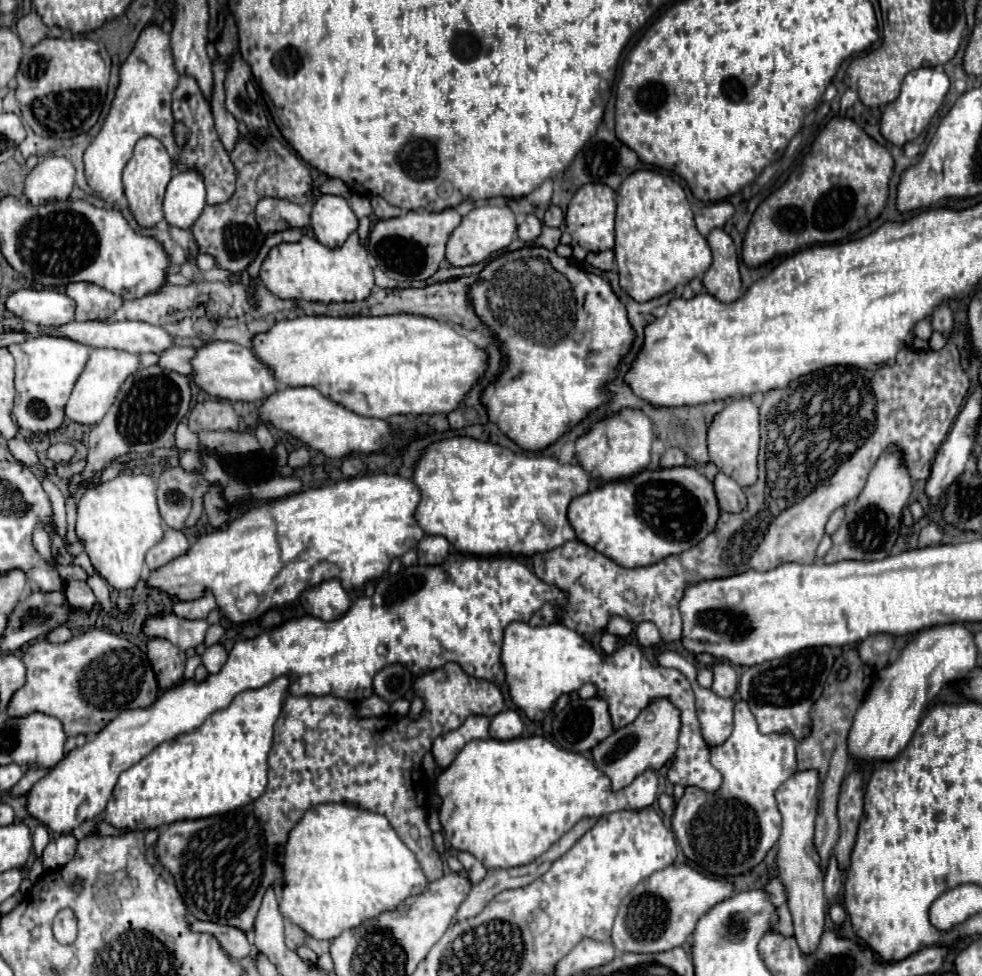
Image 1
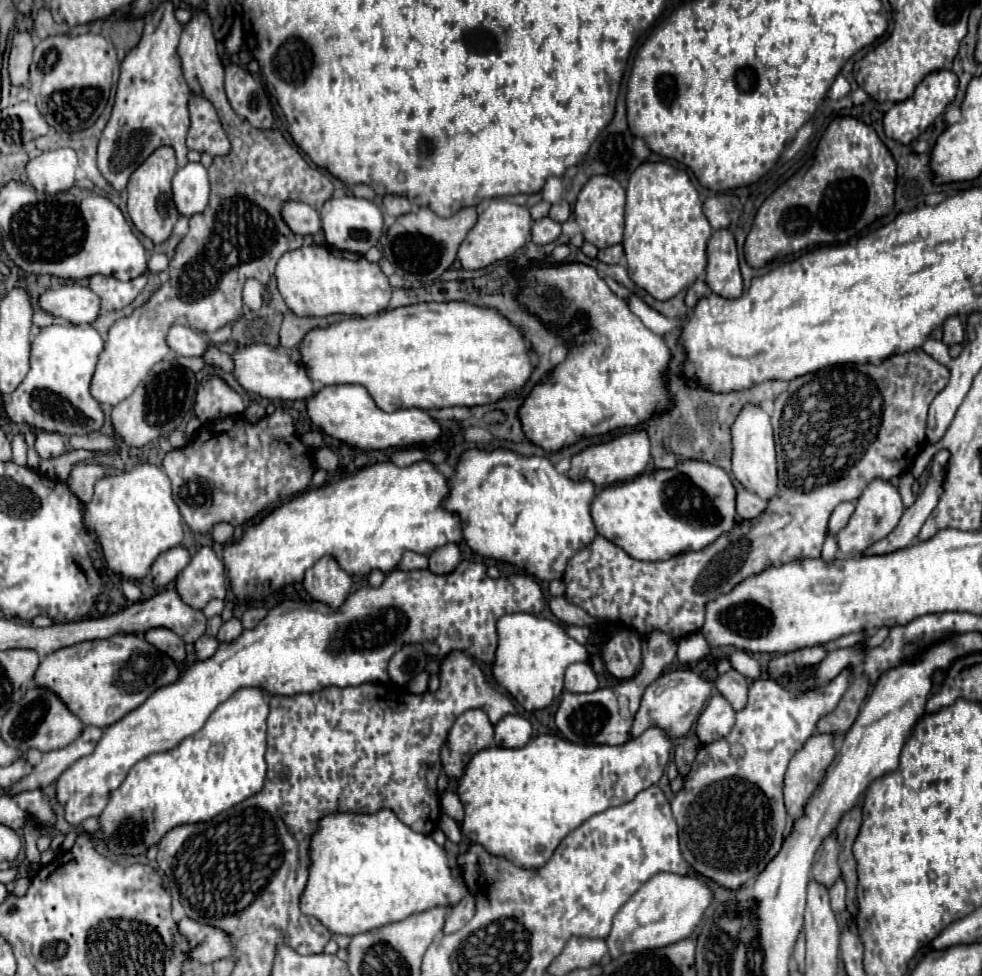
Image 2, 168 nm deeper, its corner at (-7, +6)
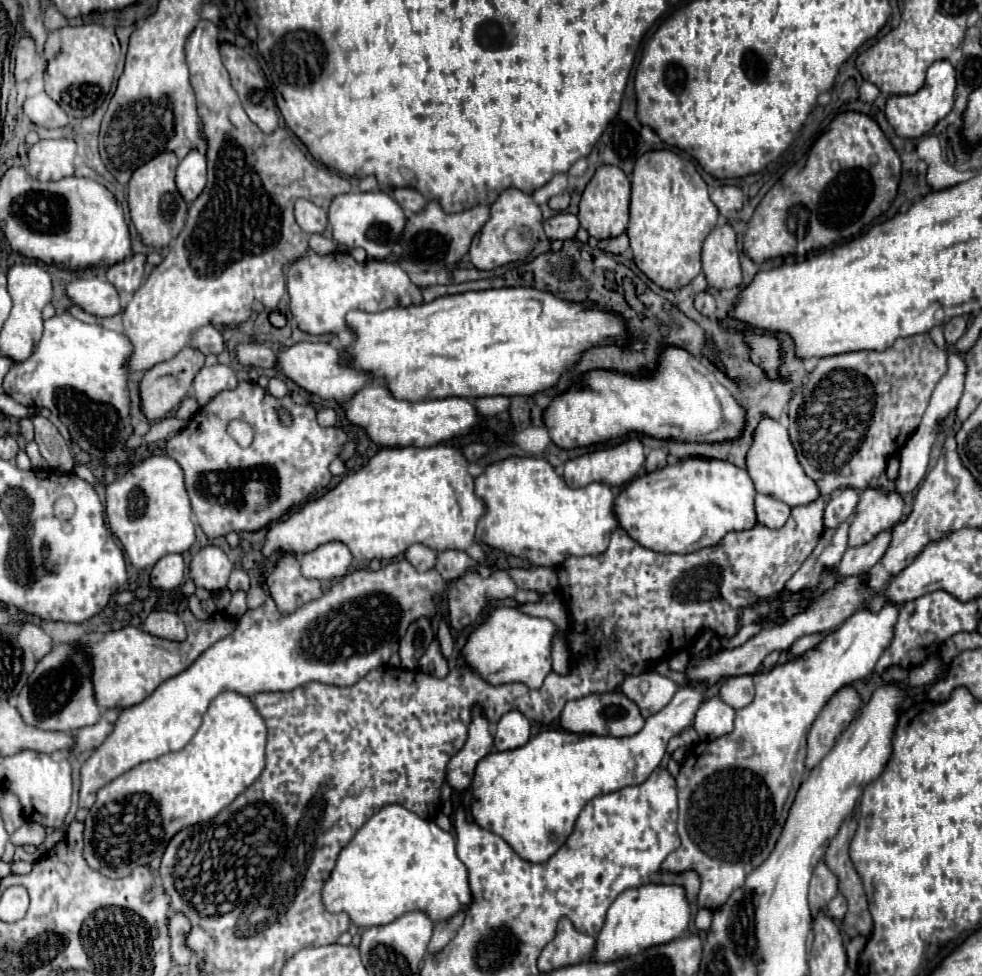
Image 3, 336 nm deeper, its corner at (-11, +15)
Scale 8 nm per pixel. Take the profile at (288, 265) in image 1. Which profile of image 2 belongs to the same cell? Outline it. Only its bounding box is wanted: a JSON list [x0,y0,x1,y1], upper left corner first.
[276,246,392,318]

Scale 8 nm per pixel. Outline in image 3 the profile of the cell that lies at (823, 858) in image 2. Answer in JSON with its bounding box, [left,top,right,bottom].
[810,861,838,915]

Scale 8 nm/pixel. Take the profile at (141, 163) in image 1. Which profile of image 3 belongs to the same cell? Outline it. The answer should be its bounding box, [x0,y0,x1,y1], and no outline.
[128,151,188,247]

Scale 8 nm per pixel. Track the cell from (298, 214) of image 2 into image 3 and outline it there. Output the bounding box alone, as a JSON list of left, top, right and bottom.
[294,199,328,235]

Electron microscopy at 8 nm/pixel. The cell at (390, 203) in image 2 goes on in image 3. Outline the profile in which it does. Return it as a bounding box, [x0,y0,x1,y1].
[392,187,426,213]

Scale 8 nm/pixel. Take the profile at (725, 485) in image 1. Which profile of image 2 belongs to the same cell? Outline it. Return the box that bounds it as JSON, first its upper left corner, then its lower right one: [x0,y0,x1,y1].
[734,480,768,520]

